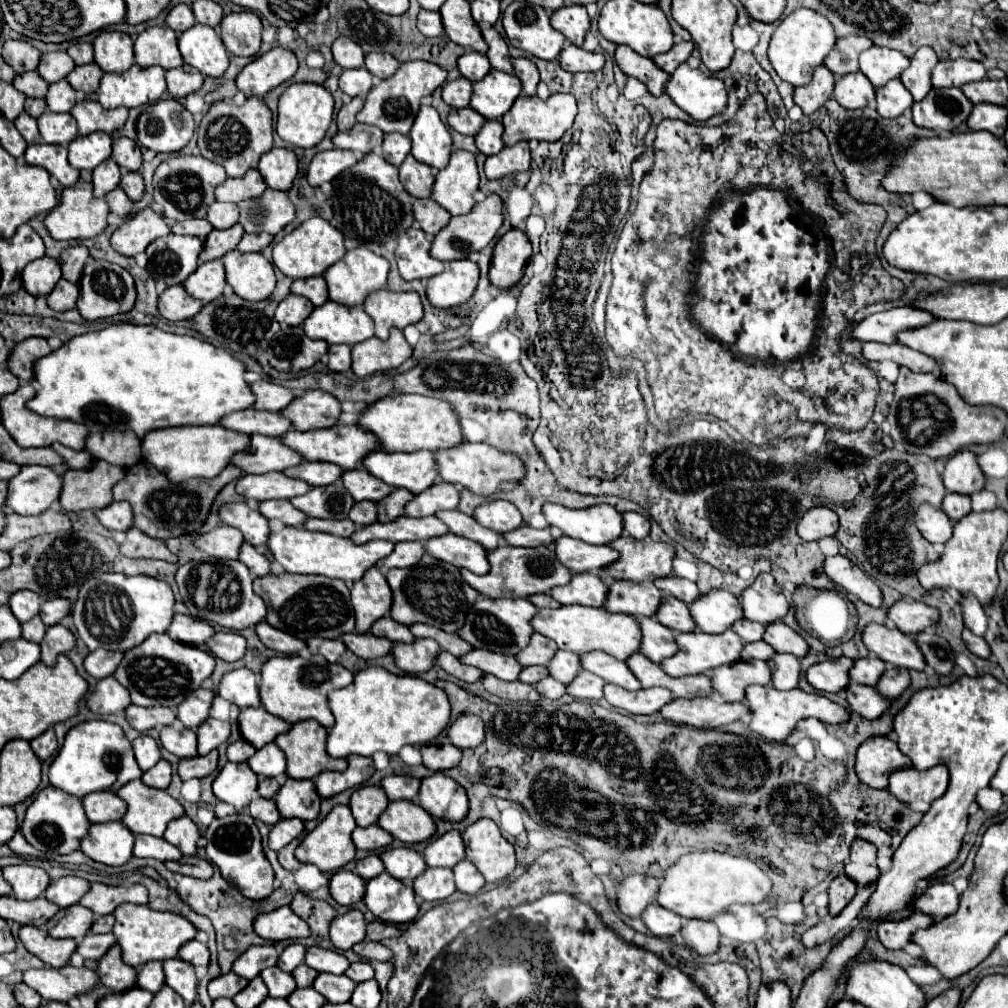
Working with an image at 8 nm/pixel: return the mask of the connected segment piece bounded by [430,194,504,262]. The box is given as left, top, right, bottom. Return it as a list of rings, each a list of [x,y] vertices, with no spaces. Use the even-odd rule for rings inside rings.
[[[490,194],[486,196],[486,200],[478,202],[468,216],[452,216],[450,218],[450,224],[440,230],[432,242],[432,248],[430,248],[430,256],[436,258],[436,260],[462,260],[462,258],[468,258],[470,252],[478,252],[482,250],[498,232],[498,228],[502,226],[502,200],[498,194]]]

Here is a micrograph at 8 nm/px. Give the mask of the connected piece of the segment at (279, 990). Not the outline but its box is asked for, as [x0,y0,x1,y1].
[260,968,296,998]

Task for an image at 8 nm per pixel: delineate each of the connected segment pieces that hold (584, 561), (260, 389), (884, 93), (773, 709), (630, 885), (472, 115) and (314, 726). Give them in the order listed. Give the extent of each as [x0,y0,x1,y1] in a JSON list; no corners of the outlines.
[[552,536,620,574],[250,380,294,412],[876,78,912,118],[746,684,850,742],[616,874,658,916],[446,108,486,136],[274,720,348,780]]

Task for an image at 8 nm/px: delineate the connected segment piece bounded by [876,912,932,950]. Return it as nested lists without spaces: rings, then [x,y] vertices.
[[[910,914],[908,918],[902,920],[884,920],[878,924],[876,934],[878,940],[882,942],[884,948],[890,950],[900,950],[910,942],[910,934],[914,934],[918,928],[928,928],[932,922],[928,916],[924,914]]]

